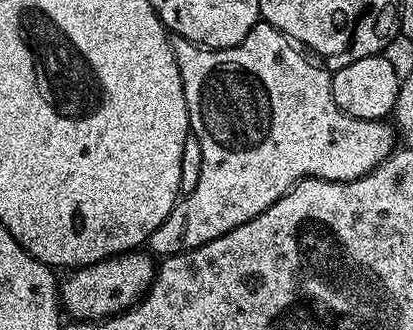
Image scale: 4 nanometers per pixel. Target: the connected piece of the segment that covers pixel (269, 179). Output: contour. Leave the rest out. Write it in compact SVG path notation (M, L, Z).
M259 22L255 24L253 30L242 39L241 44L237 44L234 48L203 48L200 44L194 44L191 40L181 38L175 39L173 45L174 60L178 64L180 78L184 86L184 98L188 106L192 140L193 143L194 140L198 143L198 152L202 155L202 165L198 168L198 181L195 182L194 189L187 196L185 193L179 199L173 210L168 214L166 221L150 236L148 248L155 257L165 258L167 256L175 256L181 252L190 252L193 248L204 246L208 242L212 242L216 238L236 230L236 226L244 226L244 222L248 222L260 215L264 210L268 210L268 206L276 203L280 197L289 192L300 180L307 178L316 180L355 180L361 176L367 176L377 164L384 163L390 157L391 152L395 151L395 129L389 123L380 120L357 120L347 112L341 112L338 109L338 103L334 100L331 73L325 67L322 69L317 68L314 64L309 64L301 56L303 53L295 47L289 36L285 36L284 33L279 32L277 28L273 28L268 23Z

